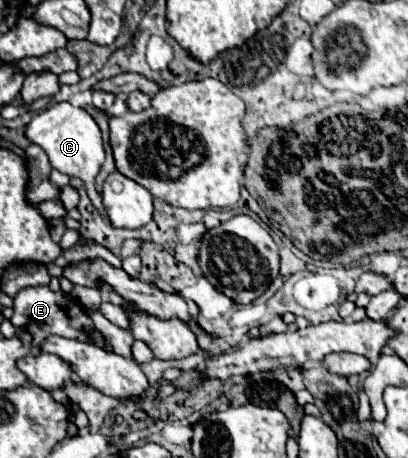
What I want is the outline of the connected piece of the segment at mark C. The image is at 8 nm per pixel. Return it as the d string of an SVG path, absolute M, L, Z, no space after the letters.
M59 102L47 110L41 110L25 126L25 136L47 152L49 162L55 170L59 170L67 176L81 178L85 182L91 198L95 198L95 176L97 176L101 164L105 162L105 148L103 148L103 140L101 140L101 130L85 108L75 108L69 102Z

